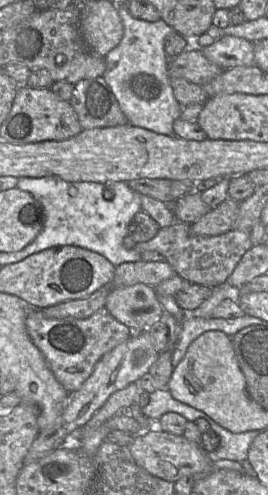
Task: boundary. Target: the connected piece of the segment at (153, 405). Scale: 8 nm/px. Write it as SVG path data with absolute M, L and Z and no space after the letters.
M156 389L150 393L149 402L141 411L147 418L154 421L157 421L165 413L174 412L181 414L188 421L194 422L198 418L209 419L218 428L225 429L206 413L174 399L168 389Z

